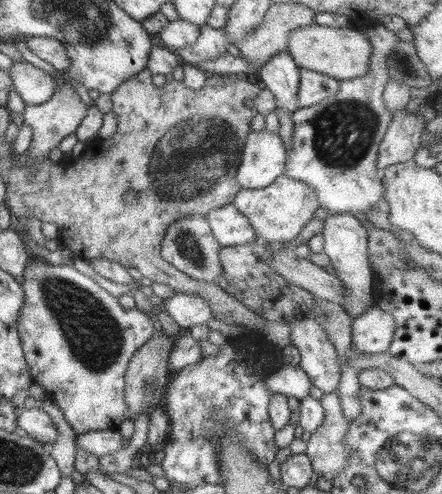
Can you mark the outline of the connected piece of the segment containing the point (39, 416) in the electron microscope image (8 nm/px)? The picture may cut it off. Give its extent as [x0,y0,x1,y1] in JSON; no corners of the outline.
[16,405,57,446]

